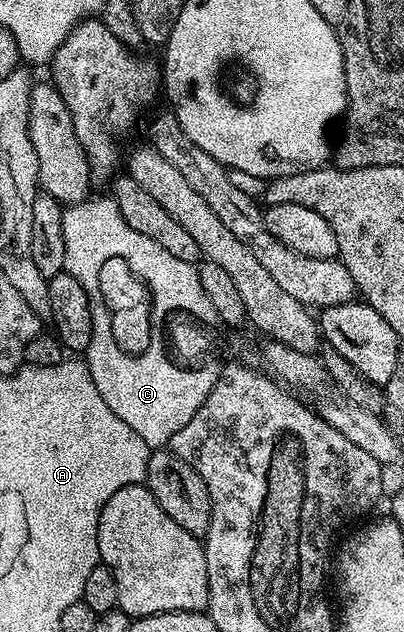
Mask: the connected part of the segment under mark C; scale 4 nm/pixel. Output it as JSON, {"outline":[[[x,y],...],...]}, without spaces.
{"outline":[[[108,195],[97,201],[89,199],[67,206],[62,215],[62,237],[66,239],[64,272],[74,275],[74,279],[86,287],[90,299],[90,320],[94,323],[94,331],[90,335],[86,360],[94,387],[106,399],[111,411],[148,445],[167,446],[174,435],[194,419],[198,407],[206,403],[206,395],[210,395],[215,387],[212,373],[180,373],[180,369],[172,369],[156,349],[152,349],[148,357],[120,357],[120,349],[116,349],[112,337],[108,337],[108,317],[104,317],[104,305],[100,305],[96,275],[109,268],[108,261],[120,261],[119,272],[143,275],[152,281],[152,289],[156,289],[156,309],[172,309],[172,305],[176,305],[176,309],[192,309],[192,313],[200,313],[200,317],[212,317],[214,303],[210,303],[210,295],[204,290],[199,268],[182,263],[182,259],[174,259],[166,247],[158,247],[154,239],[146,239],[146,235],[134,231]]]}

